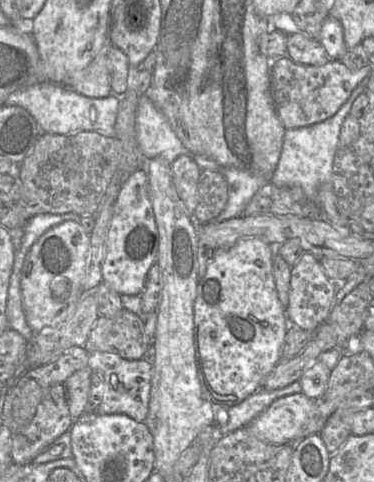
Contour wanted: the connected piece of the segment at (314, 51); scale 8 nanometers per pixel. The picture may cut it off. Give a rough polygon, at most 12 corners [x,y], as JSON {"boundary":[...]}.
{"boundary":[[301,31],[288,35],[286,55],[296,63],[330,60],[319,39]]}

